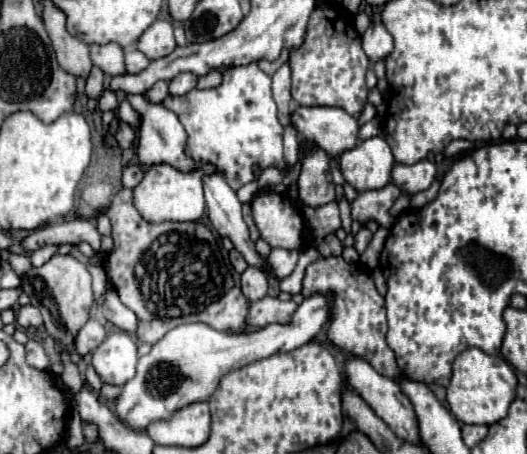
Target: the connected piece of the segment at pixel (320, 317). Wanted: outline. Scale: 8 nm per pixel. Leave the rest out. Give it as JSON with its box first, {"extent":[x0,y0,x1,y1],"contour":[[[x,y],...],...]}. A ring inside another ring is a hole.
{"extent":[116,295,328,431],"contour":[[[312,295],[298,305],[288,323],[272,323],[244,335],[216,331],[204,323],[178,325],[168,331],[168,335],[164,335],[148,355],[140,357],[136,377],[122,387],[122,393],[116,399],[116,415],[124,425],[142,431],[156,419],[172,417],[172,413],[184,405],[206,401],[216,389],[220,377],[228,371],[264,359],[272,353],[284,353],[302,347],[314,339],[326,321],[328,299],[322,295]]]}

